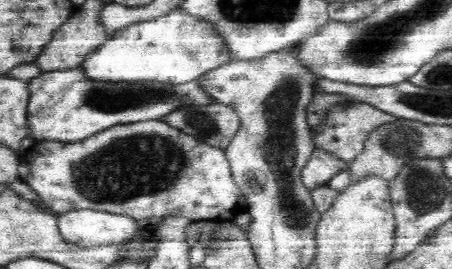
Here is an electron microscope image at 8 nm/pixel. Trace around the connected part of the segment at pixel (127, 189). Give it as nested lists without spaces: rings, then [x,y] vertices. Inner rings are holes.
[[[161,119],[112,126],[82,141],[50,139],[34,143],[21,155],[19,180],[27,183],[55,215],[77,209],[92,209],[130,215],[136,220],[152,215],[166,218],[168,214],[178,214],[196,222],[211,220],[233,223],[238,215],[250,210],[232,176],[225,150],[200,143]]]

